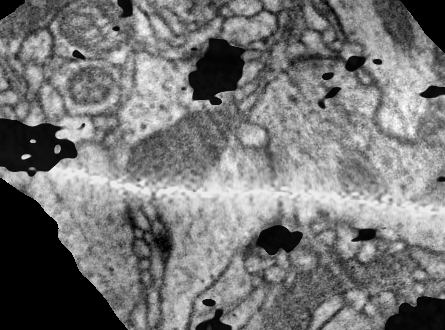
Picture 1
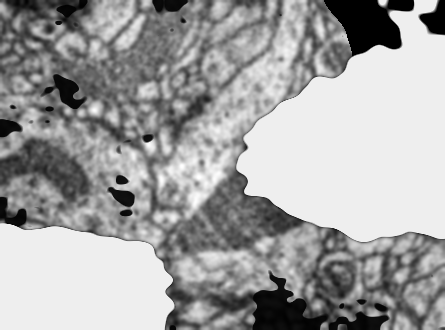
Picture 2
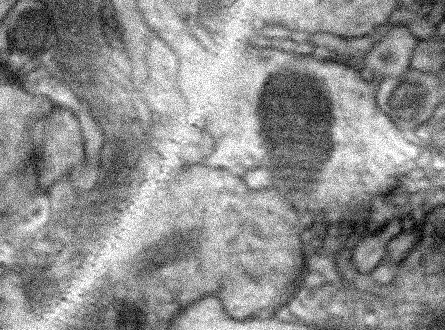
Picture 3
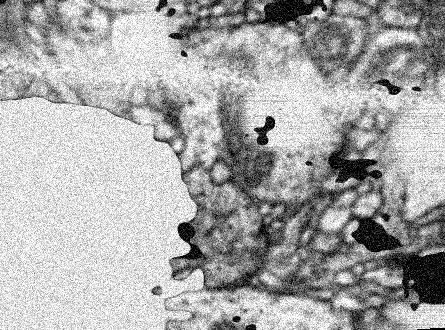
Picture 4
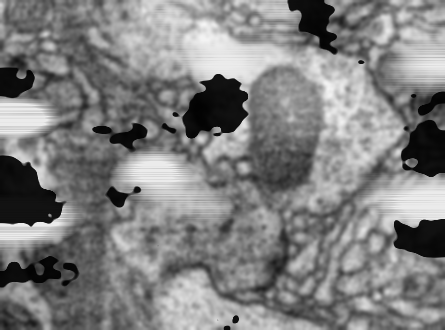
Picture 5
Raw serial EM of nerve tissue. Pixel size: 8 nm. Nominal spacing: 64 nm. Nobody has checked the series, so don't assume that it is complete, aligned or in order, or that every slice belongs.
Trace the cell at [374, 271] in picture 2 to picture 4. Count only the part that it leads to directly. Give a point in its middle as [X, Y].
[344, 7]

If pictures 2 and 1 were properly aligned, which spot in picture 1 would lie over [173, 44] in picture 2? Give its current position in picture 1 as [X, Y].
[279, 304]

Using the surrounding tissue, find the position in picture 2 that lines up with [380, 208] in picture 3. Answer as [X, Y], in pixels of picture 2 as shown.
[193, 310]

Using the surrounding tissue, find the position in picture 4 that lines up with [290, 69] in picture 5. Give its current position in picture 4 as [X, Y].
[229, 57]

